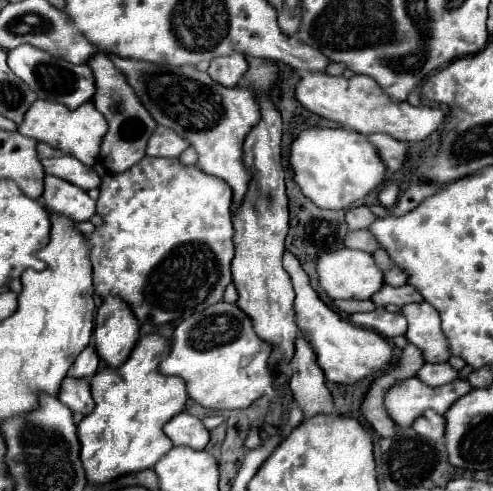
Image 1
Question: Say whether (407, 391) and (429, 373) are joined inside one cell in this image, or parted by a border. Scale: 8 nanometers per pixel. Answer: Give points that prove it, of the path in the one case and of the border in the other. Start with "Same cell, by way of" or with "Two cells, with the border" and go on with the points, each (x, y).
Two cells, with the border (417, 377), (428, 384), (428, 386), (433, 387), (445, 386), (450, 384), (451, 381), (462, 378)

